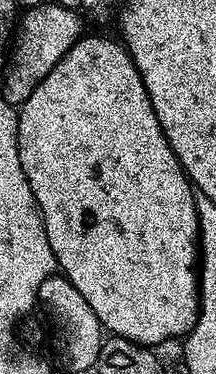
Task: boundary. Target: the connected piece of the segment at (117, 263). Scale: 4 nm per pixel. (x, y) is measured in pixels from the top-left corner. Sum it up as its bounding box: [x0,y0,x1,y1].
[18,35,200,346]

